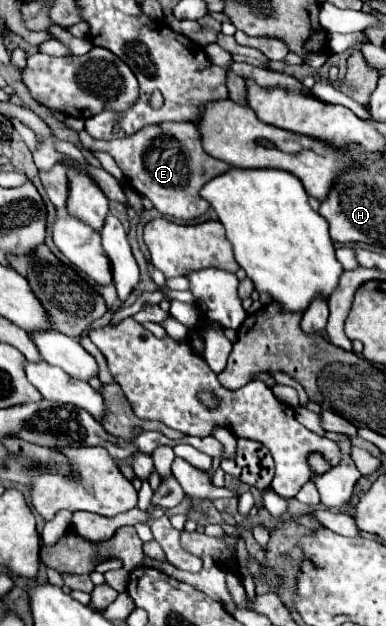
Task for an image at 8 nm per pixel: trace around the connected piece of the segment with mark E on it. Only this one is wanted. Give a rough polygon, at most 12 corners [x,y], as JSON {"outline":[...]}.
{"outline":[[194,123],[146,125],[96,141],[162,215],[208,211],[202,185],[230,169]]}

